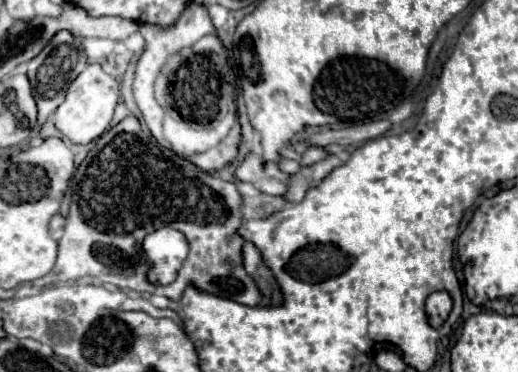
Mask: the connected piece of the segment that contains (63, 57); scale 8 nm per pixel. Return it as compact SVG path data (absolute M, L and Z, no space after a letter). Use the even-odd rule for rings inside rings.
M56 33L52 43L44 47L44 51L28 63L28 79L32 83L34 99L38 105L38 125L42 125L48 119L48 115L56 111L56 107L64 101L70 81L74 81L76 75L86 67L86 55L80 49L80 45L82 41L72 37L70 33Z

